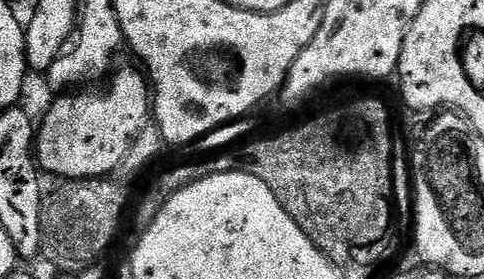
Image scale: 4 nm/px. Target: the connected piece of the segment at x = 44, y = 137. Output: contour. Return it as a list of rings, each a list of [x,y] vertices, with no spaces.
[[[126,65],[123,69],[117,69],[113,70],[112,76],[105,82],[106,89],[86,87],[81,91],[55,96],[58,98],[51,103],[42,125],[40,121],[36,129],[36,160],[45,172],[47,169],[58,177],[66,177],[62,179],[102,179],[113,174],[110,172],[121,161],[123,164],[129,158],[131,147],[152,117],[152,86],[141,68],[138,70]]]

